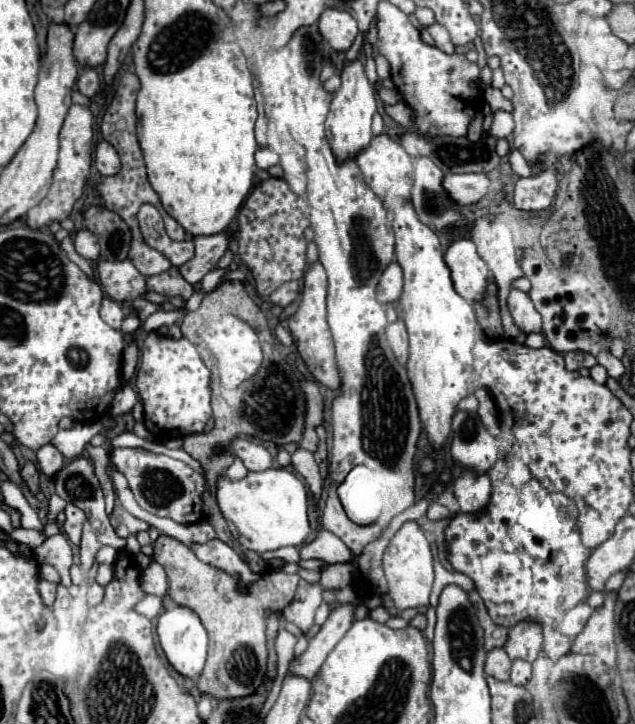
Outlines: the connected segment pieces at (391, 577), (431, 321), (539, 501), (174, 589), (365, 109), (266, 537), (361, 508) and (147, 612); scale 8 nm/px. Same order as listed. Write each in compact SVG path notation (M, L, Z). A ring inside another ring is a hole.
M407 522L399 528L399 532L391 538L385 554L383 554L383 570L389 582L389 596L397 610L429 606L429 594L433 586L433 556L427 538L417 522Z
M386 195L383 204L393 220L395 258L403 268L405 286L397 302L397 314L409 332L409 380L417 398L421 424L435 448L441 448L451 432L451 420L457 404L469 394L473 374L473 346L477 318L473 306L463 300L453 286L451 270L443 260L443 246L437 234L419 222L413 204L403 198Z
M532 478L521 488L515 488L507 480L503 480L499 486L493 488L489 506L485 510L473 512L473 514L457 514L449 522L449 528L445 530L445 538L449 546L449 560L453 568L473 578L477 592L485 600L485 606L493 622L505 628L513 628L521 620L529 620L529 618L537 620L543 629L544 652L553 660L569 652L571 638L559 634L559 624L566 610L569 612L571 608L575 608L575 606L567 608L560 603L559 595L562 595L560 593L571 597L571 594L577 592L581 582L587 586L587 596L591 592L585 568L589 558L589 549L581 543L579 531L576 529L577 518L577 506L573 504L569 496L548 492L540 486L537 479Z
M165 534L153 544L153 560L157 560L167 572L171 600L193 608L209 632L209 656L197 688L215 698L237 698L255 692L267 672L267 610L283 610L293 600L299 574L273 570L241 590L243 582L239 574L227 574L225 570L201 562L187 544Z
M345 60L343 70L341 70L341 88L335 92L333 100L331 100L331 110L325 122L327 128L327 140L333 148L333 154L337 156L337 160L347 160L357 156L357 152L361 148L367 148L373 134L371 134L371 118L377 112L377 102L375 102L375 94L373 88L365 76L365 68L361 64L361 60Z
M269 468L265 472L249 472L243 480L229 480L227 476L221 476L217 482L217 502L219 508L227 520L227 526L231 534L247 548L257 554L269 552L269 550L279 550L283 546L301 546L305 544L311 526L307 518L307 486L299 476L285 468Z
M353 466L345 480L337 486L337 496L343 504L345 514L361 524L373 524L383 512L383 498L379 492L383 472L367 466Z
M145 596L145 600L141 600L141 604L137 604L137 612L143 614L145 618L153 620L155 616L159 616L161 604L163 604L163 600L159 596Z

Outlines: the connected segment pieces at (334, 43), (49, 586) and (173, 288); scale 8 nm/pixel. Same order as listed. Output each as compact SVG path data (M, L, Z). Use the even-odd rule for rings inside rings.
M329 8L319 16L319 32L333 50L345 52L353 44L359 28L349 12Z
M39 578L39 588L41 588L41 598L45 600L45 604L47 604L47 606L51 606L51 604L53 604L53 600L55 600L57 584L47 582L45 578Z
M169 268L163 274L149 276L147 278L147 290L159 292L159 294L163 294L167 298L181 296L183 300L187 300L193 294L193 286L191 284L185 284L185 280L181 280L179 268Z

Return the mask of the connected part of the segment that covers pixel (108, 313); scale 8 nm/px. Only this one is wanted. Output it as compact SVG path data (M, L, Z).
M105 296L103 304L101 304L101 318L103 318L111 328L121 330L121 322L123 322L123 318L125 318L121 304L115 302L115 300L111 300L109 296Z

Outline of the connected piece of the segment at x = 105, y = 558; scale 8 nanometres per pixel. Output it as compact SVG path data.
M111 546L102 547L96 555L96 561L98 564L107 563L113 564L113 560L117 558L118 551Z

